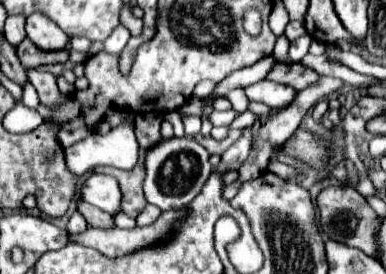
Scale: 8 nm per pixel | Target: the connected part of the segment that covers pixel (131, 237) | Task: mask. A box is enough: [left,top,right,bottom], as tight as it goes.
[68,209,184,257]

